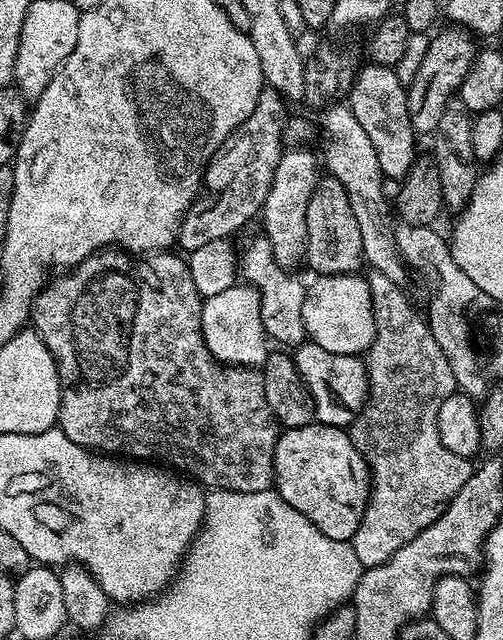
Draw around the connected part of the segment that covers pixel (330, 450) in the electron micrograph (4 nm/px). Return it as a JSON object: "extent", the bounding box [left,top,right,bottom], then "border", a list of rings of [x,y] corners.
{"extent":[273,423,371,541],"border":[[[312,423],[280,432],[275,448],[273,488],[293,511],[305,515],[321,535],[350,541],[371,497],[371,471],[346,428]]]}

